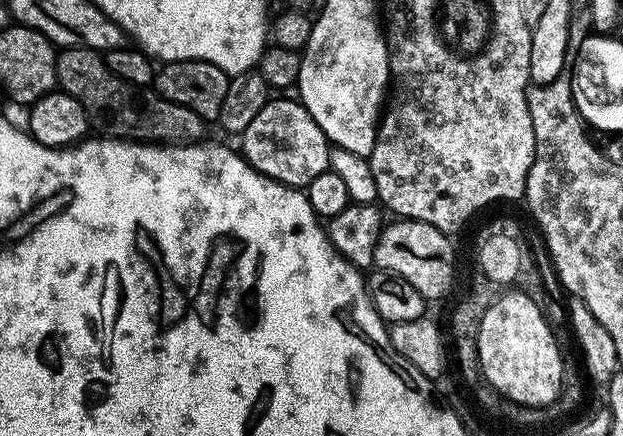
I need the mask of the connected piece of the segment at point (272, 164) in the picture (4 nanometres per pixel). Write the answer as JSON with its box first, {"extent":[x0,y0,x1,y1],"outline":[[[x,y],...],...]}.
{"extent":[241,98,332,189],"outline":[[[272,98],[253,117],[249,129],[241,136],[241,154],[253,169],[257,169],[270,179],[276,179],[290,187],[305,189],[317,173],[325,173],[331,165],[332,144],[328,143],[321,125],[303,108],[303,104],[291,99]]]}

